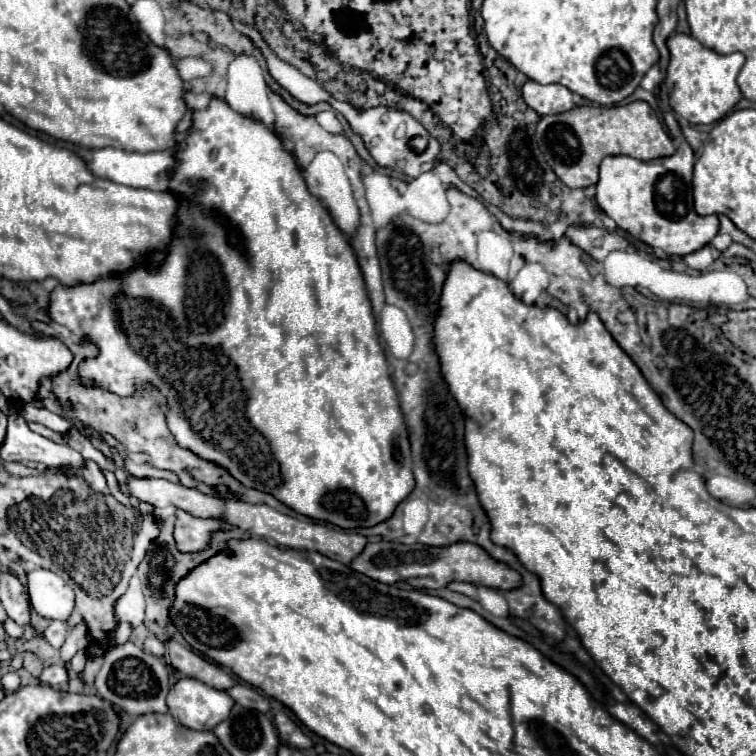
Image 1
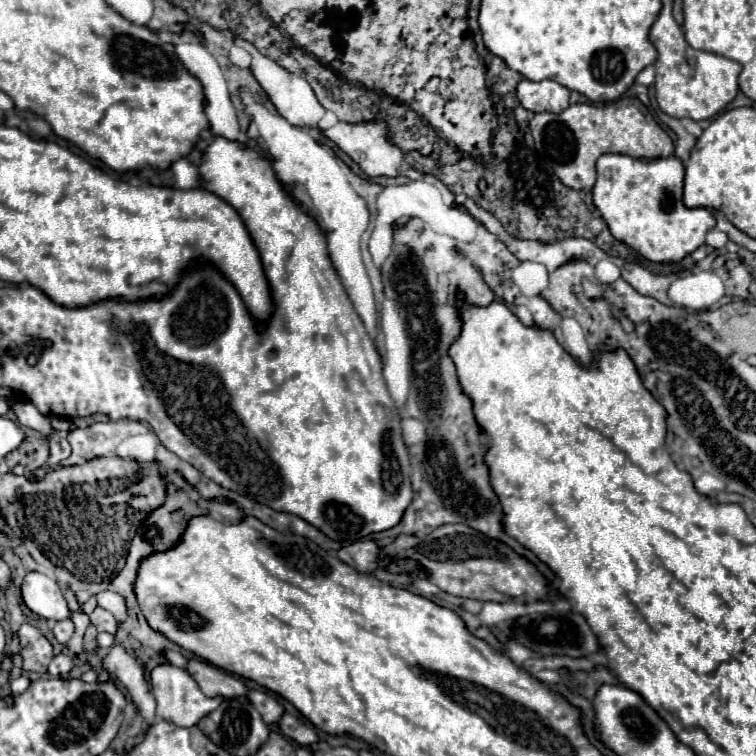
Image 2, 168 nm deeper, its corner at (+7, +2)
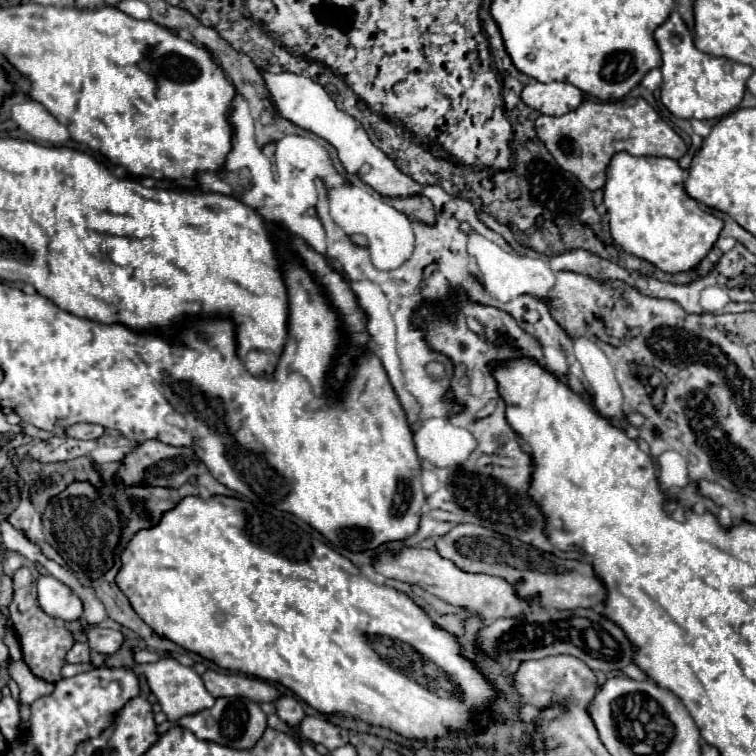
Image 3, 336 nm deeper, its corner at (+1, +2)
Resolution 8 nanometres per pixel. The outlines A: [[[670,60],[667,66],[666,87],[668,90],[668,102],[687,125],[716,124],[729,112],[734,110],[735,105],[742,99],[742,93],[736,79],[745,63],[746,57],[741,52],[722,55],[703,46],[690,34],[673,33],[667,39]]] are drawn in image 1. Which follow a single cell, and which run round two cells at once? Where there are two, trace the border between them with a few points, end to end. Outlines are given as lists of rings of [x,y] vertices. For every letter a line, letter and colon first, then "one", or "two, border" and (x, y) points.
A: one

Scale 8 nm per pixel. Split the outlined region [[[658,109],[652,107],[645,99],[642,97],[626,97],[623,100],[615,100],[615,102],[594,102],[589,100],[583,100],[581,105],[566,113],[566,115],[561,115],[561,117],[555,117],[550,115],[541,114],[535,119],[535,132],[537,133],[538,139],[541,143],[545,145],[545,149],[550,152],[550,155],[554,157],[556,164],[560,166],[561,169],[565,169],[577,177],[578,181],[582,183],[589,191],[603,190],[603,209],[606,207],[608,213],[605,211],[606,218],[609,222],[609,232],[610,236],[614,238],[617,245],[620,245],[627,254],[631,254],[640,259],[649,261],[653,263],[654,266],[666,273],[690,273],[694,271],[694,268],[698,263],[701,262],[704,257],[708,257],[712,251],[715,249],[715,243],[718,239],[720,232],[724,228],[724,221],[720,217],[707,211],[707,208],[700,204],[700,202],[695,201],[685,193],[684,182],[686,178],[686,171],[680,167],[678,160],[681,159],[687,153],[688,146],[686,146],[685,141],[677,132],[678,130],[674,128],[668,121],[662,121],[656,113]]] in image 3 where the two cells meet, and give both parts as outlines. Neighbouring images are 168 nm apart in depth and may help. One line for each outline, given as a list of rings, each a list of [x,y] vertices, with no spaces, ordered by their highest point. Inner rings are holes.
[[[626,97],[623,100],[615,100],[615,102],[598,103],[583,100],[577,109],[561,117],[541,114],[535,119],[535,132],[541,143],[545,145],[545,149],[554,157],[556,164],[561,169],[574,174],[586,189],[594,192],[599,189],[603,190],[608,164],[613,155],[618,152],[626,152],[635,156],[669,157],[674,160],[680,160],[687,153],[688,146],[677,132],[678,130],[666,119],[664,123],[656,111],[658,109],[652,107],[642,97]]]
[[[626,152],[613,155],[608,164],[603,187],[603,209],[609,222],[610,236],[627,254],[653,263],[666,273],[690,273],[715,249],[715,243],[724,228],[720,217],[707,211],[707,208],[685,193],[686,171],[678,160],[669,157],[635,156]]]

